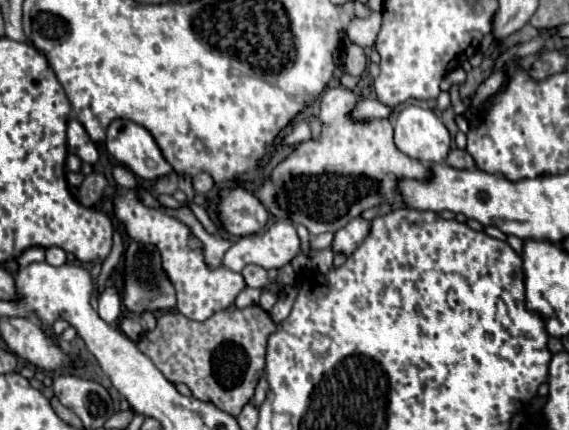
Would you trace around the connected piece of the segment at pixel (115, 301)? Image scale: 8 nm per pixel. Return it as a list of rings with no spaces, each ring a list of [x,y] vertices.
[[[113,279],[107,281],[105,291],[99,297],[99,309],[97,309],[97,313],[99,313],[99,317],[105,323],[113,323],[113,321],[117,321],[121,317],[121,297],[119,297],[119,293],[113,287]]]

